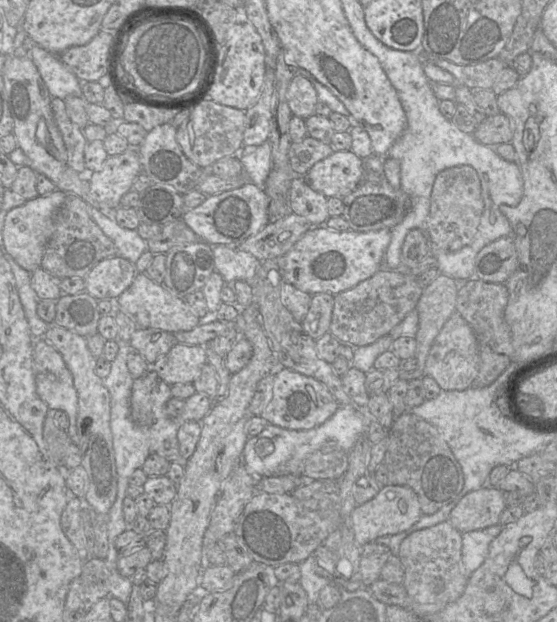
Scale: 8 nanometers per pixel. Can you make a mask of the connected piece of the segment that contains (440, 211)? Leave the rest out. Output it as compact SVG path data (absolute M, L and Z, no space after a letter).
M470 165L451 167L440 172L433 184L427 234L435 248L455 252L469 245L478 230L484 210L481 183Z

